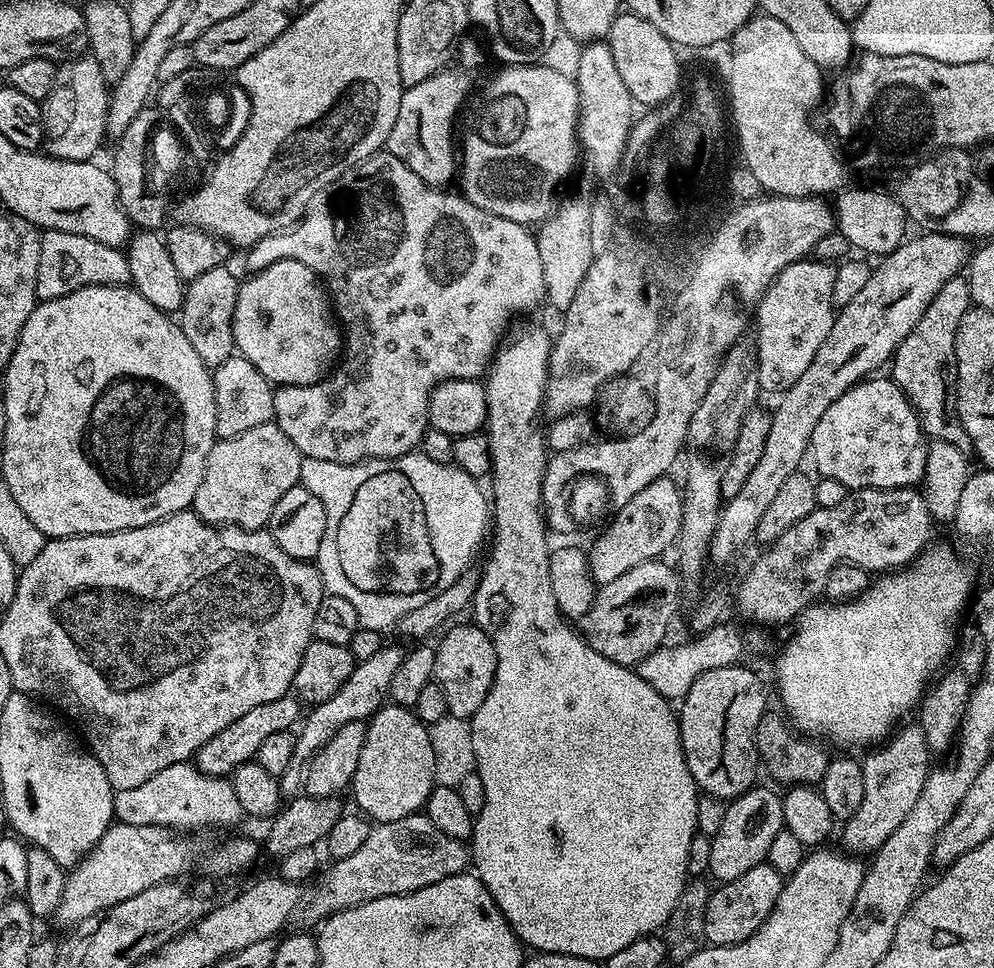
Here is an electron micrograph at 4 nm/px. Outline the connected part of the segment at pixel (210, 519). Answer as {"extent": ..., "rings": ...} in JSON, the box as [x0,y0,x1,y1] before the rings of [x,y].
{"extent":[192,422,301,529],"rings":[[[275,422],[254,426],[254,430],[246,430],[246,434],[238,434],[234,438],[217,439],[206,458],[202,482],[198,482],[198,494],[194,494],[192,508],[207,524],[263,529],[270,514],[274,514],[274,506],[278,506],[278,498],[282,498],[286,490],[300,484],[301,459],[298,446],[290,442],[290,438]]]}

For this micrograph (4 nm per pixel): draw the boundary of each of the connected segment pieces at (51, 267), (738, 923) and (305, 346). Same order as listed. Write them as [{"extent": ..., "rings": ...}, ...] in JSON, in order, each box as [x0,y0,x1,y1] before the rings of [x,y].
[{"extent":[36,230,131,301],"rings":[[[47,230],[40,237],[36,278],[37,301],[62,298],[86,286],[124,286],[131,278],[127,255],[114,246],[106,246],[106,242],[94,242],[94,238],[82,238],[82,234],[70,234],[66,230]]]},{"extent":[705,862,785,946],"rings":[[[766,862],[754,866],[754,870],[746,870],[742,878],[723,881],[713,891],[710,902],[706,906],[705,941],[715,946],[737,944],[750,938],[750,934],[754,934],[754,930],[758,930],[758,926],[762,926],[764,919],[774,910],[778,894],[784,888],[784,882],[785,877]]]},{"extent":[234,260,342,386],"rings":[[[279,260],[247,278],[234,306],[235,351],[254,362],[273,386],[306,386],[325,379],[342,355],[342,328],[321,277],[302,262]]]}]

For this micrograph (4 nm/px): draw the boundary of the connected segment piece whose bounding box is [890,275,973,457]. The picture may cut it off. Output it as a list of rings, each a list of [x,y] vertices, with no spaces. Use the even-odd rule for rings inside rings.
[[[963,275],[950,278],[950,282],[934,294],[914,330],[902,338],[890,361],[890,378],[912,403],[925,437],[950,442],[950,446],[962,450],[962,454],[969,457],[973,455],[970,434],[966,434],[956,409],[956,335],[962,314],[971,307],[972,295],[967,279]]]

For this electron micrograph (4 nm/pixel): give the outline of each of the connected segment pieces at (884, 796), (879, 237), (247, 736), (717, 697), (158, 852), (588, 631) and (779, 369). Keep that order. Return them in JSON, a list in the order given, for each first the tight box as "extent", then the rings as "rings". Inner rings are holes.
[{"extent":[842,726,930,856],"rings":[[[919,726],[903,728],[893,731],[887,740],[869,751],[872,753],[868,757],[863,757],[862,806],[858,806],[857,812],[849,820],[843,821],[842,824],[845,844],[843,844],[843,847],[853,855],[868,856],[878,851],[882,844],[894,833],[894,830],[898,830],[898,825],[906,819],[906,814],[910,814],[910,809],[913,808],[914,802],[918,802],[918,794],[922,794],[922,786],[926,782],[930,771],[930,763],[928,764],[930,753]]]},{"extent":[834,186,908,258],"rings":[[[845,186],[834,196],[834,228],[848,241],[852,250],[872,254],[875,258],[888,256],[907,237],[908,219],[895,195],[870,188]]]},{"extent":[194,694,302,777],"rings":[[[292,694],[278,698],[274,702],[262,702],[262,706],[254,706],[254,710],[242,714],[238,722],[230,722],[226,730],[222,730],[214,738],[207,740],[197,750],[194,757],[196,767],[208,776],[231,777],[235,768],[255,761],[258,746],[262,746],[263,740],[269,734],[289,731],[293,727],[291,724],[295,725],[301,719],[300,708],[302,709],[301,701]]]},{"extent":[678,667,767,802],"rings":[[[718,667],[700,674],[678,710],[683,754],[697,789],[725,802],[755,787],[756,772],[760,770],[756,734],[758,722],[767,711],[766,694],[761,680],[744,667]]]},{"extent":[58,822,200,926],"rings":[[[113,822],[102,834],[102,838],[84,855],[84,859],[67,873],[68,881],[62,890],[62,902],[58,920],[67,926],[81,924],[86,918],[106,910],[110,906],[118,906],[118,902],[126,902],[134,898],[134,894],[142,894],[142,890],[150,890],[150,886],[175,881],[200,856],[200,844],[195,835],[181,834],[179,831],[162,826],[134,826]]]},{"extent":[582,558,681,666],"rings":[[[660,558],[647,560],[634,566],[634,570],[626,570],[614,582],[599,585],[590,610],[584,615],[582,635],[602,658],[610,658],[615,664],[638,666],[665,643],[664,635],[680,608],[681,577],[673,565],[672,569],[664,562]]]},{"extent":[756,258,834,394],"rings":[[[815,258],[798,260],[782,269],[758,301],[756,312],[756,373],[758,385],[768,392],[782,394],[814,362],[818,346],[826,342],[834,319],[832,291],[834,268],[831,263]]]}]

